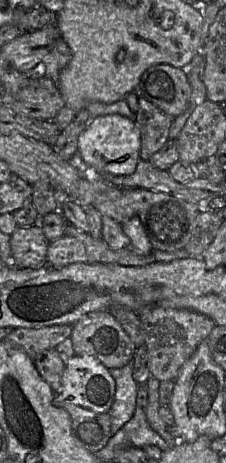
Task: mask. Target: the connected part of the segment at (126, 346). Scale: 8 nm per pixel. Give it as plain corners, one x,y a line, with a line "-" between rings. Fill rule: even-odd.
107,310
83,316
72,325
70,339
76,355
93,356
108,369
125,366
136,349

